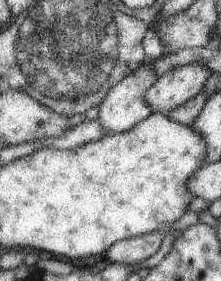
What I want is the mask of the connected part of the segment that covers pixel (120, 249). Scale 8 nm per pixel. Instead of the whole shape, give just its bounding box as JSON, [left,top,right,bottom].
[107,231,165,264]

